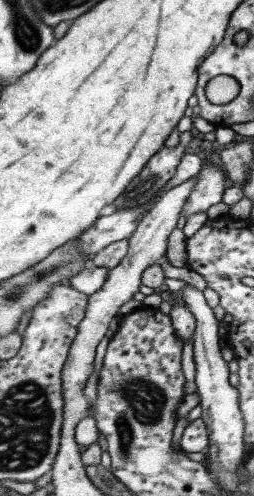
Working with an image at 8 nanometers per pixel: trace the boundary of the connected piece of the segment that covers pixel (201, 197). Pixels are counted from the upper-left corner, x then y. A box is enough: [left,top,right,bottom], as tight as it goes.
[182,159,225,218]

